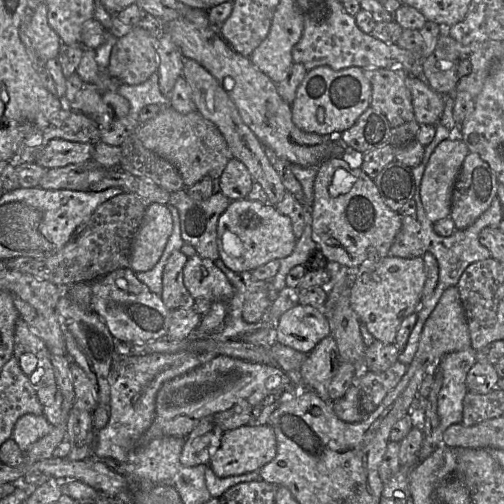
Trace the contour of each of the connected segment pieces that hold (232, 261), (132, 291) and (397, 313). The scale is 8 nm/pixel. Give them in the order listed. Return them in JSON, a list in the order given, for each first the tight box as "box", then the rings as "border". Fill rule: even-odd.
[{"box":[218,199,296,272],"border":[[[249,199],[232,200],[218,221],[219,256],[235,272],[251,272],[271,260],[281,260],[289,256],[295,248],[296,240],[290,218],[270,203]]]},{"box":[91,267,172,344],"border":[[[129,267],[116,269],[91,282],[91,311],[98,315],[119,344],[144,343],[166,337],[172,310]]]},{"box":[351,255,425,344],"border":[[[388,255],[369,267],[368,271],[357,273],[351,285],[351,307],[375,340],[394,344],[402,321],[418,312],[425,280],[423,257],[400,258]]]}]

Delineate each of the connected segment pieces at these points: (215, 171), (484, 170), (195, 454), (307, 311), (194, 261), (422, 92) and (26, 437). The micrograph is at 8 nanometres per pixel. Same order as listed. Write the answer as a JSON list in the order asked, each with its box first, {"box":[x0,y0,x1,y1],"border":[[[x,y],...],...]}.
[{"box":[136,106,233,188],"border":[[[163,106],[155,117],[140,124],[136,134],[146,149],[177,168],[185,188],[191,187],[205,176],[218,179],[233,157],[217,127],[196,110],[182,114],[171,106]]]},{"box":[450,152,498,229],"border":[[[469,152],[454,185],[450,216],[456,229],[465,229],[490,207],[497,197],[498,179],[477,153]]]},{"box":[180,420,224,466],"border":[[[203,420],[187,437],[180,462],[183,466],[209,465],[210,459],[221,444],[224,431],[211,420]]]},{"box":[275,304,329,354],"border":[[[295,304],[280,317],[275,341],[308,354],[329,335],[329,319],[322,310],[310,305]]]},{"box":[183,254,235,303],"border":[[[198,254],[188,258],[183,269],[183,281],[194,299],[206,299],[211,303],[228,301],[235,293],[222,270],[212,260]]]},{"box":[405,75,445,126],"border":[[[408,75],[405,85],[411,93],[417,122],[420,125],[436,126],[444,110],[445,97],[430,88],[421,76]]]},{"box":[12,414,54,452],"border":[[[25,414],[15,424],[12,439],[26,452],[41,438],[48,435],[54,426],[44,415]]]}]

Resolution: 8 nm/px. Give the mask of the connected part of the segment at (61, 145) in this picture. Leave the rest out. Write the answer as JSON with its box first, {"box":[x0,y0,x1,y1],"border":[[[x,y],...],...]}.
{"box":[35,139,94,169],"border":[[[51,139],[39,152],[35,163],[46,169],[80,164],[92,159],[94,145],[72,142],[64,139]]]}

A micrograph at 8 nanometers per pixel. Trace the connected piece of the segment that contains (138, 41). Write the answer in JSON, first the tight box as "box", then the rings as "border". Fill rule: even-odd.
{"box":[105,25,157,85],"border":[[[135,25],[112,48],[105,70],[121,84],[138,85],[157,72],[156,37]]]}

